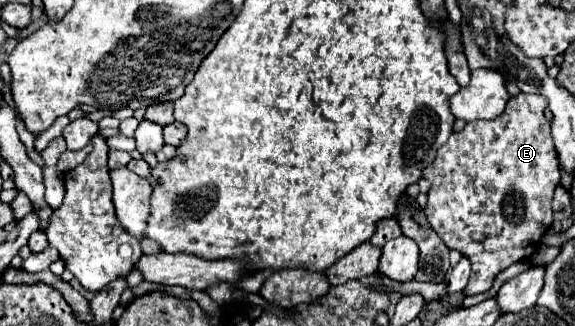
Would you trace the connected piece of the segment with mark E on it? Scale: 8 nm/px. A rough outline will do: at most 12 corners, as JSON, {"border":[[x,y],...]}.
{"border":[[545,98],[465,124],[423,214],[471,262],[465,296],[553,222]]}

